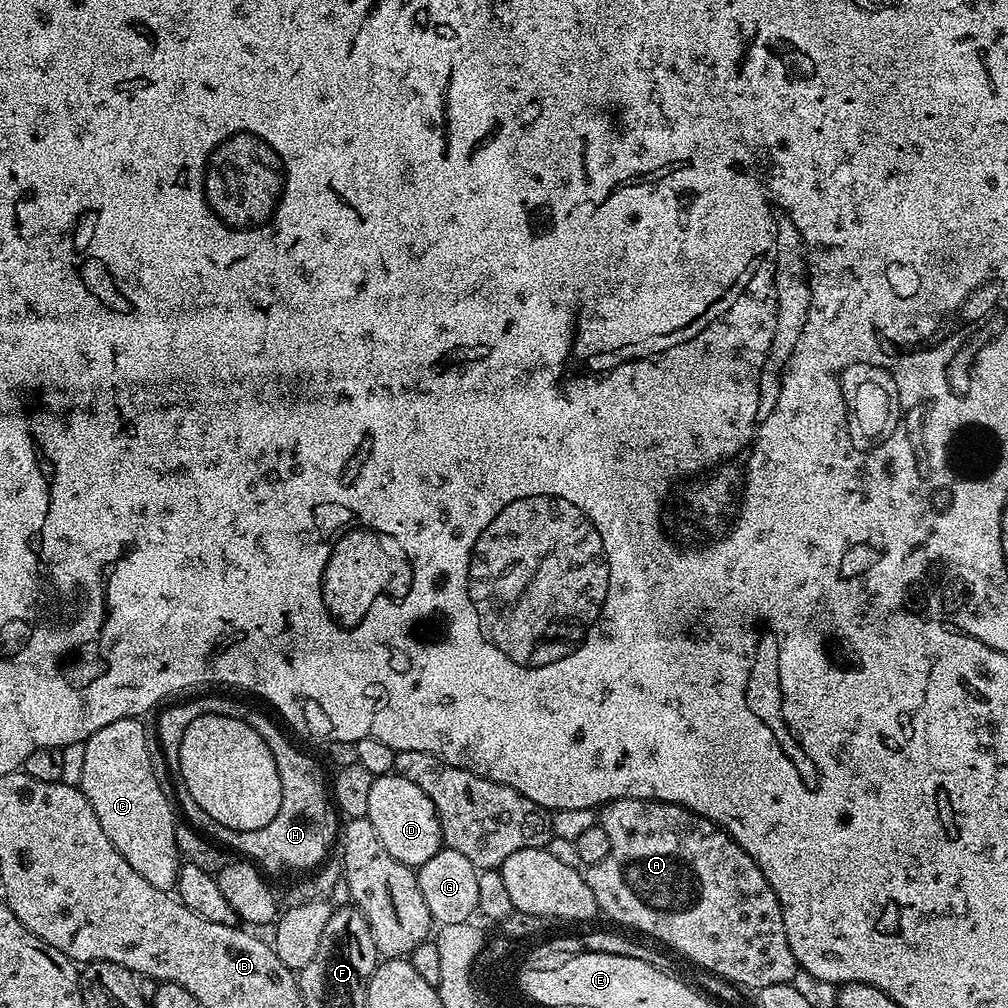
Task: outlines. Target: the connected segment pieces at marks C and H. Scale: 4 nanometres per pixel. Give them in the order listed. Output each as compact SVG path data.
M131 716L110 722L110 726L102 726L102 730L83 743L86 758L82 761L82 778L78 787L90 802L114 850L118 850L118 854L122 854L122 858L126 858L126 862L130 862L150 886L172 890L176 887L182 863L176 841L177 813L173 801L162 792L154 778L145 733L142 720Z
M200 696L197 700L186 701L185 704L176 703L180 702L169 703L167 705L169 708L165 712L161 711L157 718L157 738L168 765L172 766L177 763L177 747L182 742L182 734L186 734L186 726L190 726L190 722L194 722L194 718L202 718L211 712L235 713L247 724L254 726L254 730L258 730L258 734L262 734L266 746L270 746L270 754L274 754L274 762L278 766L278 774L282 782L282 806L278 806L278 814L274 814L274 822L270 822L270 826L262 826L262 830L239 832L230 830L230 826L222 826L222 822L214 822L214 818L210 818L210 814L206 814L206 810L202 810L202 806L198 806L198 802L191 796L190 790L186 790L186 782L177 779L174 784L174 800L182 816L182 811L184 811L184 816L188 819L185 821L225 849L233 848L234 851L241 852L244 855L241 857L255 862L265 873L304 872L300 874L308 874L319 869L329 859L333 845L338 840L338 824L336 828L338 812L330 795L329 781L326 776L324 780L324 772L320 769L319 762L314 757L307 756L302 749L295 748L288 741L289 733L264 712L248 712L248 708L244 704L240 704L236 708L236 704L232 700L228 700L224 704L224 700L220 696Z

